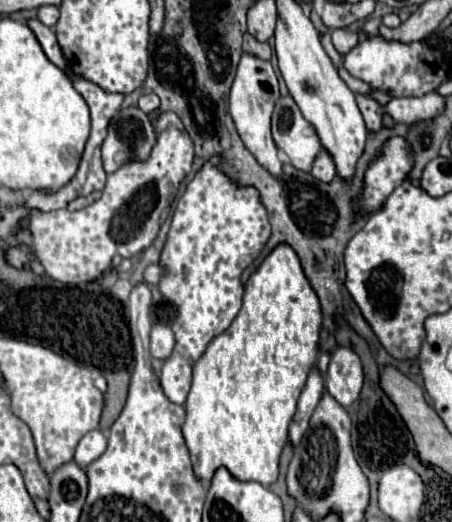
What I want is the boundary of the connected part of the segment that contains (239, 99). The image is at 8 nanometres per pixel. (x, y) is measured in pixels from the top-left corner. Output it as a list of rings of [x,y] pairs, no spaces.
[[[242,55],[238,71],[236,71],[236,79],[230,91],[230,115],[234,119],[236,131],[242,139],[242,143],[246,145],[246,149],[256,157],[256,161],[276,179],[282,179],[282,157],[278,155],[278,147],[272,139],[272,131],[270,131],[270,119],[272,119],[272,111],[276,101],[280,99],[280,87],[278,87],[278,77],[270,65],[270,61],[260,61],[258,57],[252,55]]]

